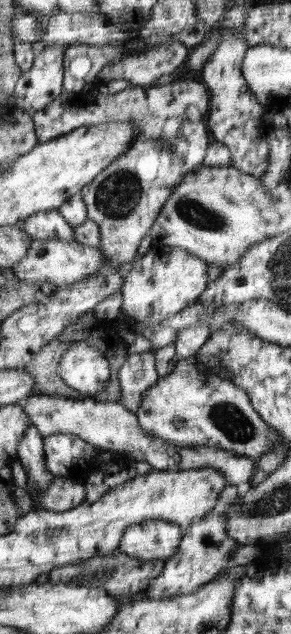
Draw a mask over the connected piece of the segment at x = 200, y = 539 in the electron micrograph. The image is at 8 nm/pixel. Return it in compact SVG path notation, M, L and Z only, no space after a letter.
M210 512L201 519L195 519L187 529L187 534L181 539L182 544L178 552L164 562L160 575L149 581L147 589L144 590L145 598L163 600L169 596L191 594L229 567L232 563L230 552L235 547L241 547L241 544L226 536L225 522L226 514L211 514Z

